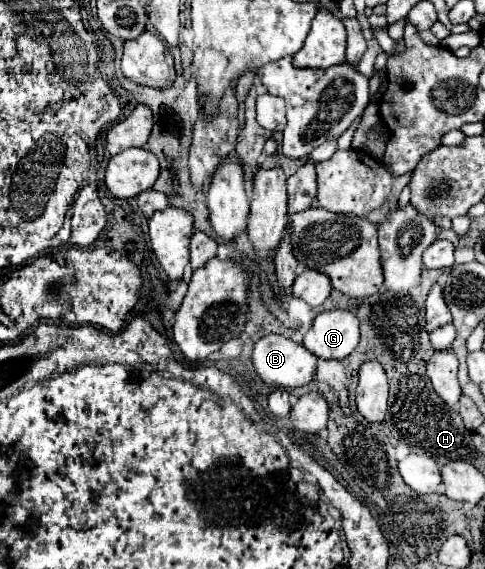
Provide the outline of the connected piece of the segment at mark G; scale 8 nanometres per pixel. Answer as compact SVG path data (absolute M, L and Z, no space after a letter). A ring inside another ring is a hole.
M323 311L303 337L305 349L321 359L345 359L359 343L359 321L351 311Z

